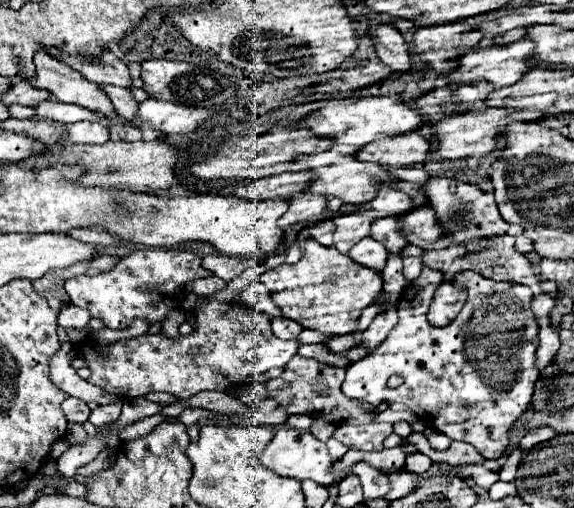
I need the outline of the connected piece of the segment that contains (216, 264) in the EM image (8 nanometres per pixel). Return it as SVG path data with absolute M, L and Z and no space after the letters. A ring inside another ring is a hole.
M211 253L211 255L203 255L201 265L203 265L203 269L211 271L219 279L231 281L233 277L241 275L245 269L249 269L251 265L255 265L255 261L253 259L231 257L231 255L221 255L221 253Z

